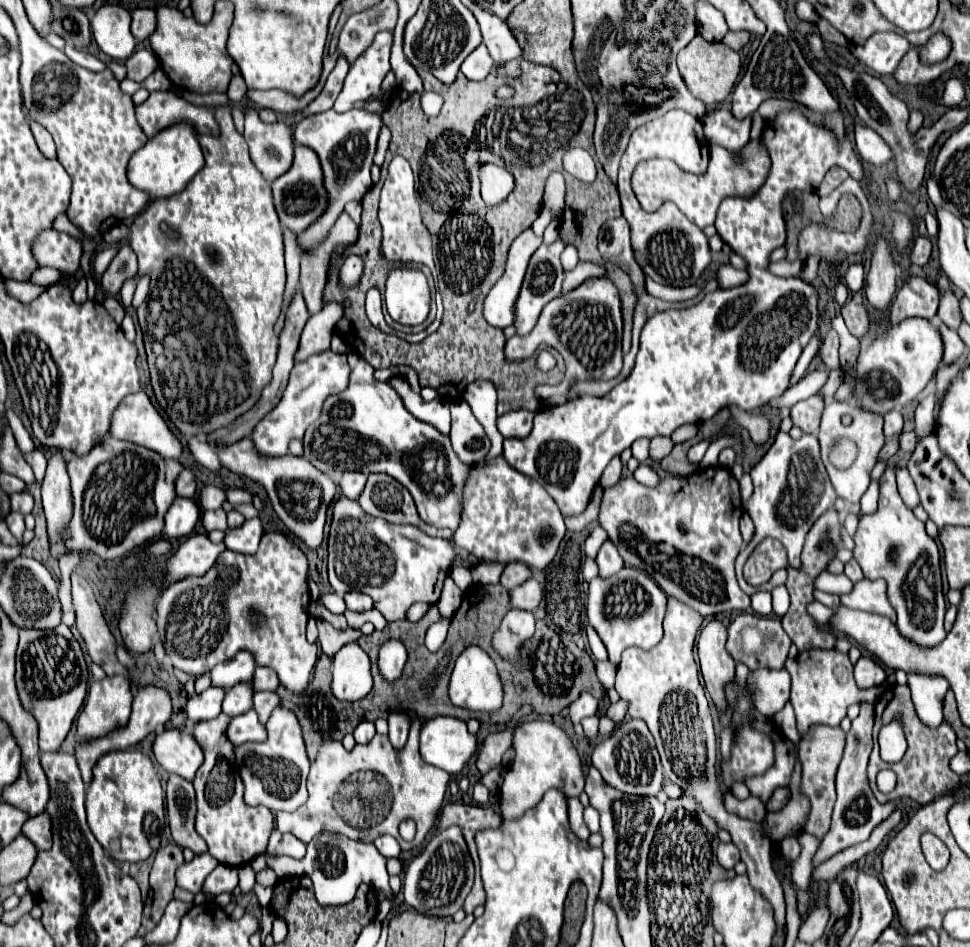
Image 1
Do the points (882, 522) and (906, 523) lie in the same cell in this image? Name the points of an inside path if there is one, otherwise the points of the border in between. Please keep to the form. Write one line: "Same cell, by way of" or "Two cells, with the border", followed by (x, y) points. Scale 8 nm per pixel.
Same cell, by way of (904, 525)

